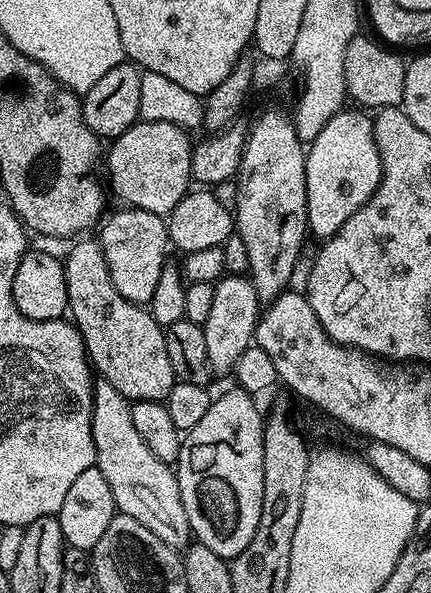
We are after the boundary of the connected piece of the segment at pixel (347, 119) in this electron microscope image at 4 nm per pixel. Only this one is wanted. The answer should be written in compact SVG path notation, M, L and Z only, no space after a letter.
M342 110L326 126L322 134L307 145L306 202L308 203L308 231L313 237L334 235L374 194L380 181L380 155L372 129L372 116L367 111Z

